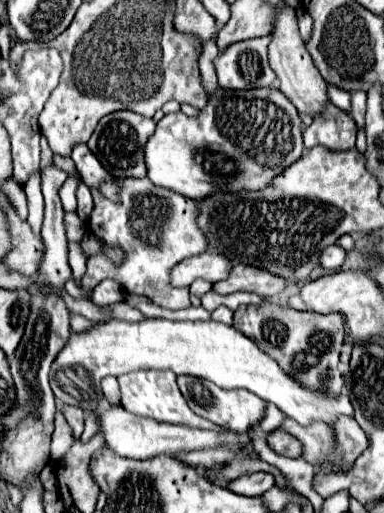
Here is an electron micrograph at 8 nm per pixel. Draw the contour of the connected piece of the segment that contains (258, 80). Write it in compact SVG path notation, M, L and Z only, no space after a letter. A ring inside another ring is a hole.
M271 37L247 39L233 43L215 59L219 87L223 89L257 89L271 87L275 73L267 63L267 45Z

